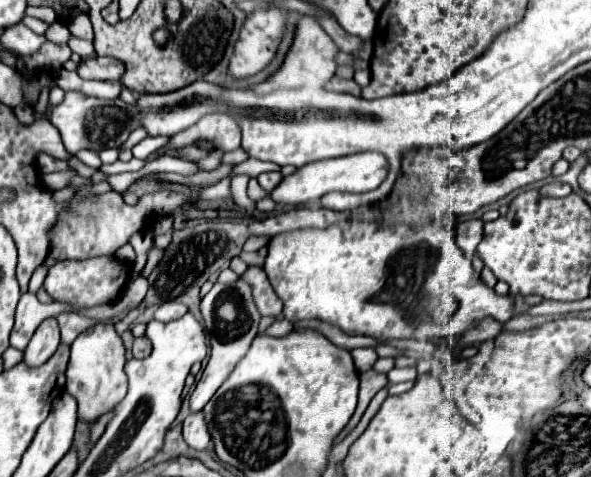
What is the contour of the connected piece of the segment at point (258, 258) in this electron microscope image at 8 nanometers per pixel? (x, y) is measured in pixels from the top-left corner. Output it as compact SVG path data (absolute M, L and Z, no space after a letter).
M268 245L264 246L257 252L242 252L240 254L240 258L246 262L248 265L257 265L263 267L265 258L268 254Z

